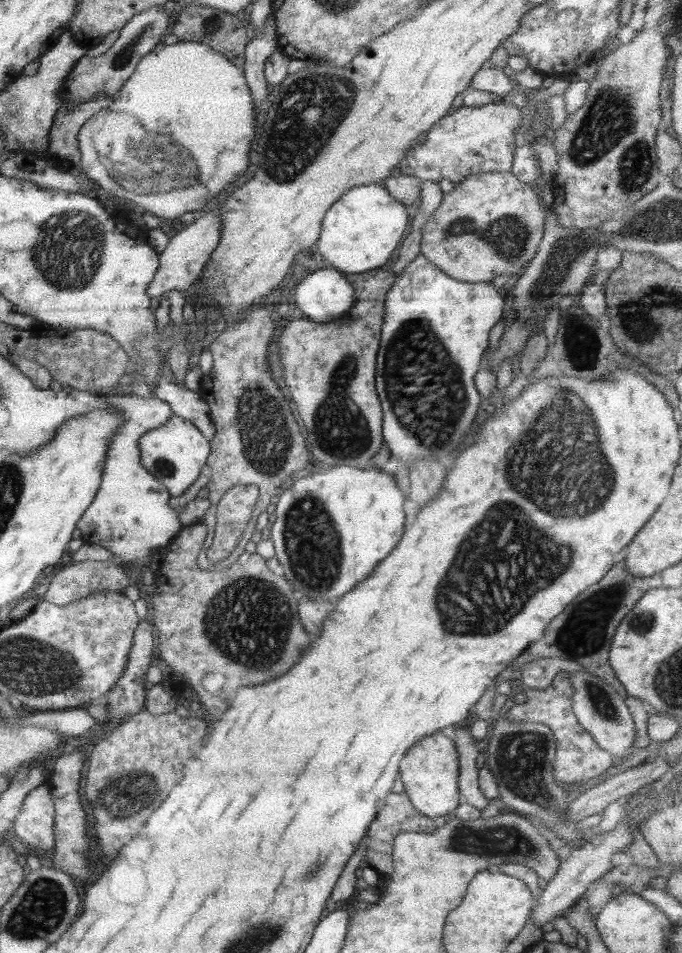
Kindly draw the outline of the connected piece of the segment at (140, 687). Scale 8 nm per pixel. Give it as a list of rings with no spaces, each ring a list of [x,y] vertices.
[[[145,619],[140,620],[139,625],[134,631],[134,641],[132,641],[132,649],[128,651],[128,661],[124,667],[124,673],[120,675],[120,679],[112,685],[112,688],[105,694],[108,700],[108,716],[113,719],[113,723],[123,721],[129,715],[138,714],[145,708],[146,695],[149,685],[146,682],[146,673],[150,668],[150,662],[154,661],[154,636],[152,636],[152,624]]]

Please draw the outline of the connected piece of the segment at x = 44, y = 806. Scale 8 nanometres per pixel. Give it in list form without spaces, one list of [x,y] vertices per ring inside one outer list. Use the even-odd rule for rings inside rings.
[[[38,786],[26,795],[12,833],[28,847],[50,849],[55,846],[54,816],[49,787]]]

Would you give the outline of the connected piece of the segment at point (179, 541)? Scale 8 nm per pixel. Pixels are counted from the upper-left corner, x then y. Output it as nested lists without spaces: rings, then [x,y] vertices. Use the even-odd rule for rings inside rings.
[[[204,522],[183,527],[177,538],[164,549],[162,562],[154,573],[156,587],[152,604],[154,626],[158,628],[160,642],[159,657],[176,672],[182,674],[188,684],[200,696],[203,714],[210,719],[220,718],[228,704],[234,700],[236,690],[248,684],[266,682],[282,676],[300,656],[302,646],[308,646],[308,636],[302,634],[302,624],[298,622],[296,602],[298,595],[290,592],[290,584],[284,576],[278,576],[268,568],[265,558],[256,553],[242,553],[238,560],[221,571],[208,571],[198,567],[197,556],[205,542]],[[206,680],[218,680],[216,686],[206,686]]]

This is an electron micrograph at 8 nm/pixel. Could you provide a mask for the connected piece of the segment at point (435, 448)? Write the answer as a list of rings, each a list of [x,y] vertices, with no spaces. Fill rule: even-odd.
[[[422,254],[416,256],[413,262],[410,262],[401,274],[396,276],[396,280],[388,290],[388,294],[385,299],[384,306],[384,323],[381,331],[380,340],[380,356],[378,356],[378,362],[376,362],[376,392],[380,396],[380,402],[382,402],[383,414],[383,441],[386,441],[388,449],[390,449],[390,456],[394,456],[401,460],[404,468],[407,468],[412,461],[418,459],[418,457],[426,457],[428,459],[438,459],[440,462],[446,462],[446,456],[450,456],[452,452],[460,450],[460,442],[462,436],[466,436],[471,424],[473,423],[482,398],[480,397],[477,388],[474,388],[474,376],[478,372],[479,368],[484,363],[482,354],[488,348],[488,332],[490,328],[496,325],[496,322],[502,320],[502,314],[504,314],[504,289],[498,289],[493,282],[460,282],[450,276],[446,276],[442,270],[436,268],[434,264],[428,262],[427,258],[424,258]]]

